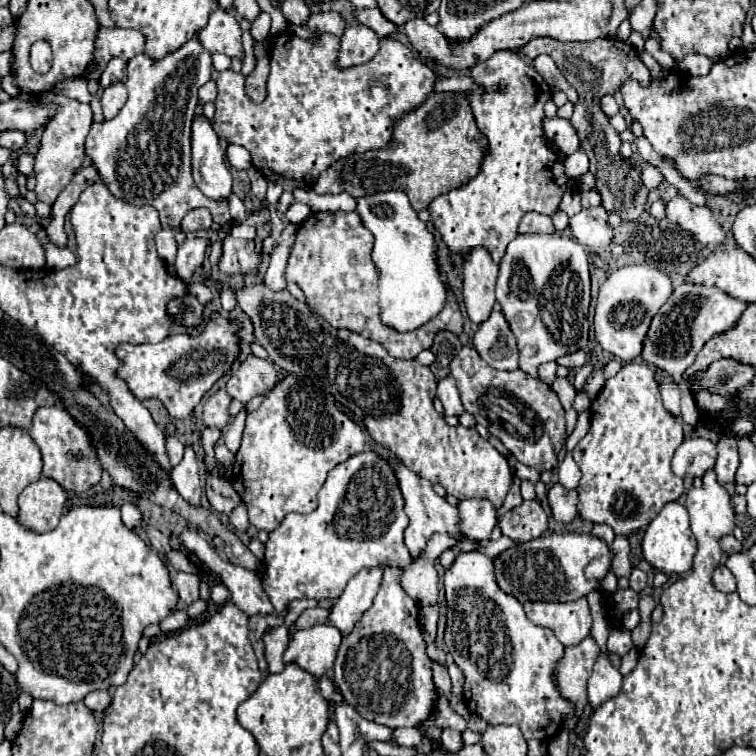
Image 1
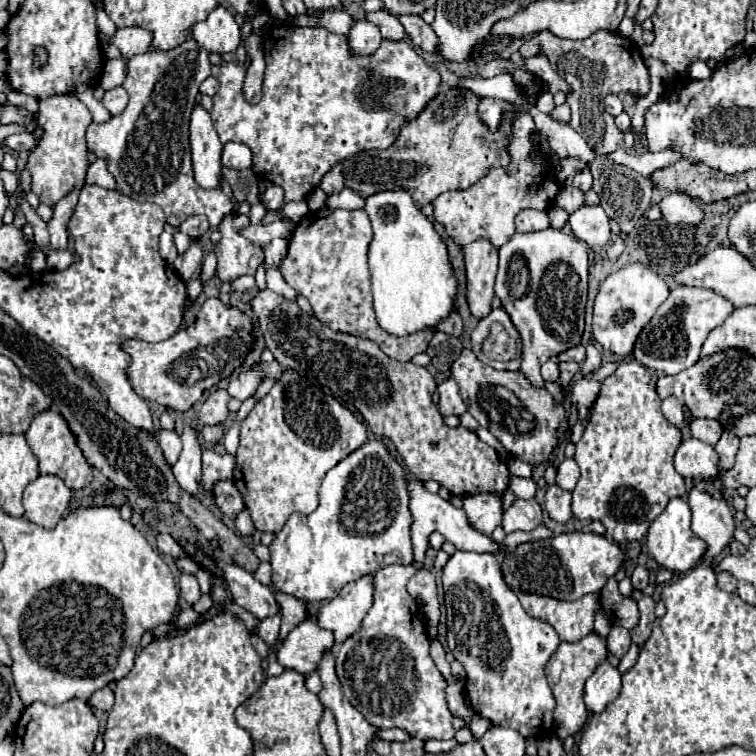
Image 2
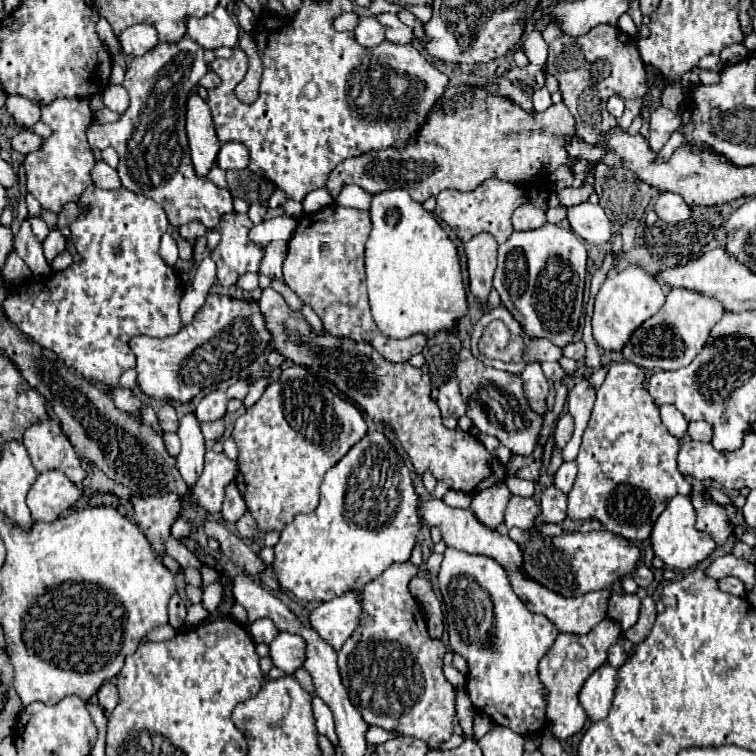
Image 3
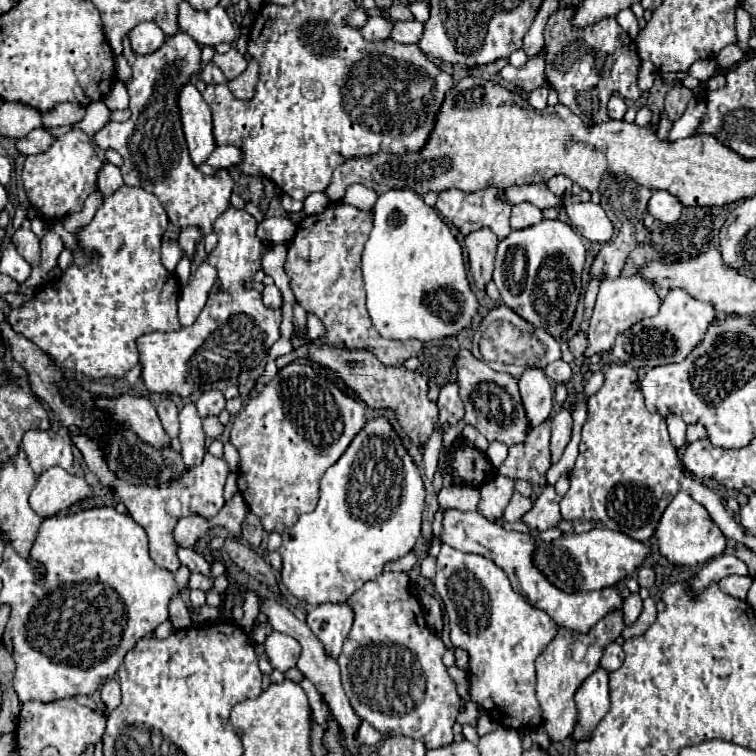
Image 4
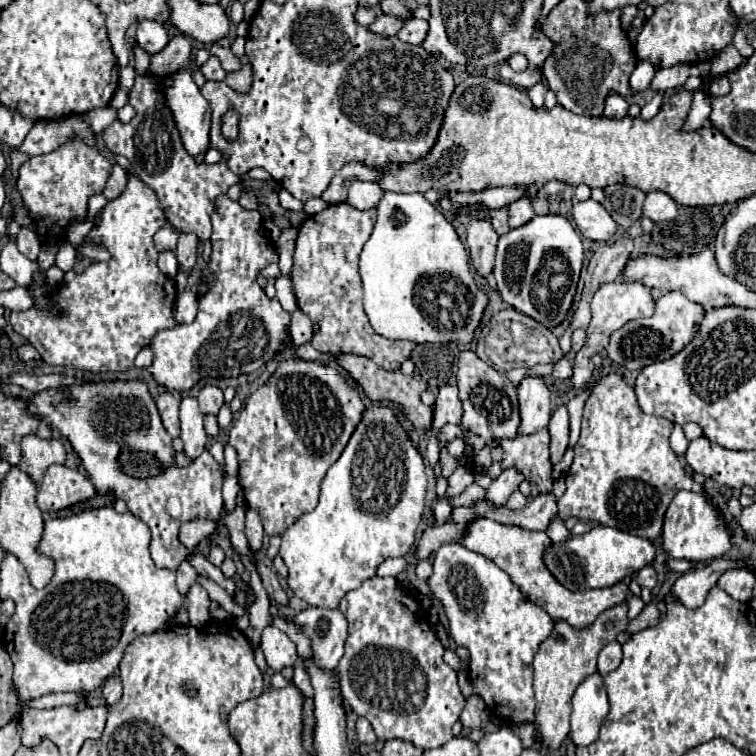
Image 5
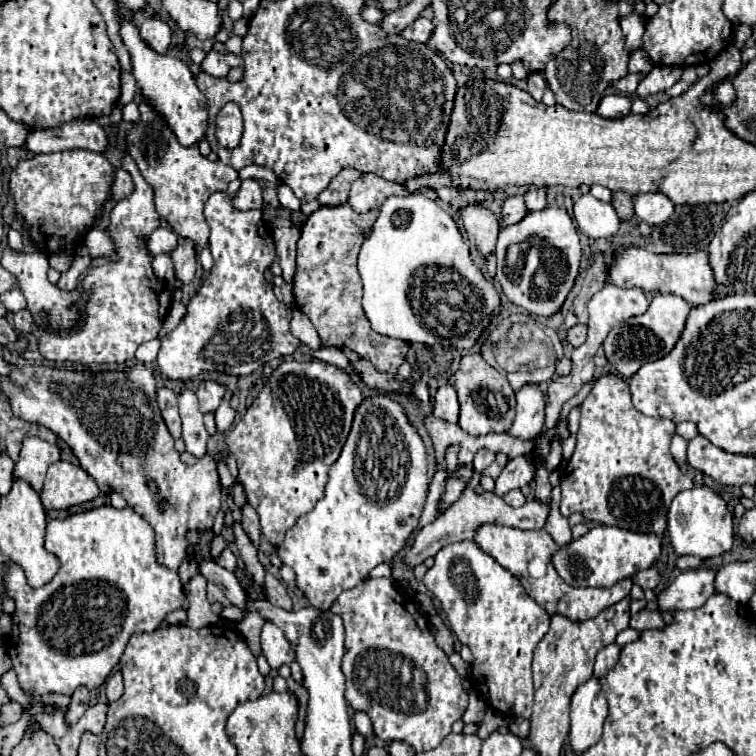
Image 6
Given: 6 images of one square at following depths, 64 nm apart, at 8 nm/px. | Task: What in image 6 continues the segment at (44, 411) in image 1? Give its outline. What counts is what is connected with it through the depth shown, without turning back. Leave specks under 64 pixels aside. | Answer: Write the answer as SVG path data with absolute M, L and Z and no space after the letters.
M28 436L22 444L22 452L20 452L20 460L16 462L14 476L26 480L28 484L32 484L36 492L40 492L46 468L58 460L60 460L58 444L50 444L36 436Z

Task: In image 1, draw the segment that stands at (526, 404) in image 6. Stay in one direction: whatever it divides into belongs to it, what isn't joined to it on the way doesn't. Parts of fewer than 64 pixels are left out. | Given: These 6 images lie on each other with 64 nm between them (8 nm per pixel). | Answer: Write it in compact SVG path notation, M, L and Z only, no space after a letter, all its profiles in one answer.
M518 234L506 248L500 262L500 274L496 282L496 300L502 306L502 314L516 336L520 352L520 368L536 378L536 368L542 362L552 362L564 354L578 352L588 344L588 308L590 308L590 276L588 254L584 246L564 234Z

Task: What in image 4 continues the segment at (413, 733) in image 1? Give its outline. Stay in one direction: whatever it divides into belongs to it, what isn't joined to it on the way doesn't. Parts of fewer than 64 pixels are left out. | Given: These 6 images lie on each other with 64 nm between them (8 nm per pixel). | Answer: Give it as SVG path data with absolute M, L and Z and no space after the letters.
M362 722L360 732L358 732L358 740L360 740L362 744L374 746L374 744L380 744L380 742L384 740L384 736L382 736L374 726L370 726L368 722Z

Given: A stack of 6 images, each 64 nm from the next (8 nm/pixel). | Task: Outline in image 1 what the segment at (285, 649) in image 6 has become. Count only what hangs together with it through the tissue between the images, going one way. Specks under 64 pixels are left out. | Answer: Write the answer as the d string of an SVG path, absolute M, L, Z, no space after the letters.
M312 626L310 630L296 632L296 636L292 636L288 650L284 652L284 662L296 662L306 672L324 676L332 670L340 644L342 634L338 628Z

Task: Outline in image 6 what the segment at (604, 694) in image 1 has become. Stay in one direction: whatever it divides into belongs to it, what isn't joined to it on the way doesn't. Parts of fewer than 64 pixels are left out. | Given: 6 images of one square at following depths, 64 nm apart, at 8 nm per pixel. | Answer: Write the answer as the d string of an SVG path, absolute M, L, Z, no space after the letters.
M596 676L588 682L580 684L572 696L572 712L570 712L570 746L576 754L588 750L602 736L602 724L608 716L608 702L600 688Z

